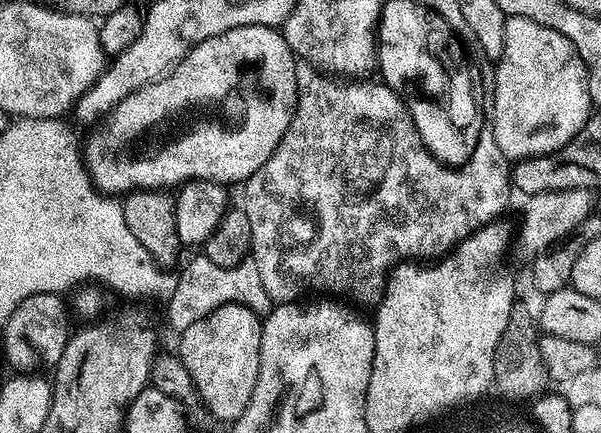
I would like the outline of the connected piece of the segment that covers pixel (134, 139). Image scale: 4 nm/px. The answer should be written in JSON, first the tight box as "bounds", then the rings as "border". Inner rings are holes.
{"bounds":[85,24,297,194],"border":[[[254,24],[253,26],[237,26],[233,30],[225,30],[225,34],[217,34],[201,42],[189,55],[175,65],[173,71],[161,80],[155,80],[147,84],[141,90],[134,92],[115,108],[106,121],[107,129],[100,136],[85,144],[85,163],[87,171],[91,173],[95,185],[100,191],[109,194],[126,194],[135,191],[136,188],[157,188],[171,190],[176,186],[182,186],[189,180],[212,180],[215,184],[231,186],[234,180],[245,182],[253,173],[262,166],[266,160],[277,150],[285,130],[289,130],[289,122],[295,113],[297,102],[297,78],[295,77],[295,65],[297,57],[291,51],[291,47],[285,42],[282,31],[266,24]]]}

